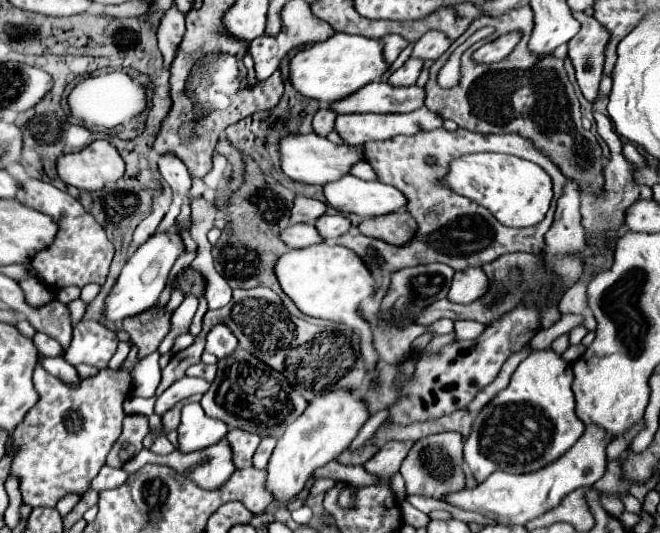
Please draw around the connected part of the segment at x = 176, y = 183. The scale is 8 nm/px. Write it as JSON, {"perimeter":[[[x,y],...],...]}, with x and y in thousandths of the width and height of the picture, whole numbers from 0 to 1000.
{"perimeter":[[[262,287],[241,291],[241,325],[262,358],[262,381],[259,381],[253,403],[247,407],[247,415],[244,415],[241,430],[238,430],[238,433],[247,433],[247,430],[262,426],[262,418],[265,418],[271,396],[274,396],[274,385],[286,370],[286,355],[289,355],[292,336],[286,332],[286,317],[280,317],[277,302],[271,295],[262,295]]]}

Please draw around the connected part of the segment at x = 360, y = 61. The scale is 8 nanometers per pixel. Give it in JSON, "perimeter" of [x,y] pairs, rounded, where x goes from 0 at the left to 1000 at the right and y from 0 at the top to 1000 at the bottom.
{"perimeter":[[[511,58],[495,77],[465,84],[438,114],[438,152],[447,171],[453,171],[459,182],[480,186],[486,197],[514,189],[544,163],[562,152],[574,152],[574,144],[586,129],[577,107],[577,92],[577,77],[571,73]]]}

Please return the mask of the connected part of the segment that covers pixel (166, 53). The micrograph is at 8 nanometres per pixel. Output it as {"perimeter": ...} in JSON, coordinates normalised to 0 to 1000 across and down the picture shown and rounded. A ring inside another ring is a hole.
{"perimeter":[[[268,13],[250,21],[250,28],[241,43],[238,73],[241,73],[241,92],[247,99],[247,122],[253,129],[259,126],[259,118],[268,103],[268,84],[274,81],[277,62],[280,62],[280,28]]]}

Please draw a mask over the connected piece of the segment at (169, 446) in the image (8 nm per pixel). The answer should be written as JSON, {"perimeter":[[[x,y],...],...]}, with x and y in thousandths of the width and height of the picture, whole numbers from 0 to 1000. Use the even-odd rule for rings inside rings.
{"perimeter":[[[244,816],[244,820],[238,820],[238,824],[232,827],[229,846],[238,854],[256,854],[256,850],[262,850],[262,846],[265,846],[265,839],[262,839],[262,831],[256,831],[253,820],[247,820],[247,816]]]}

